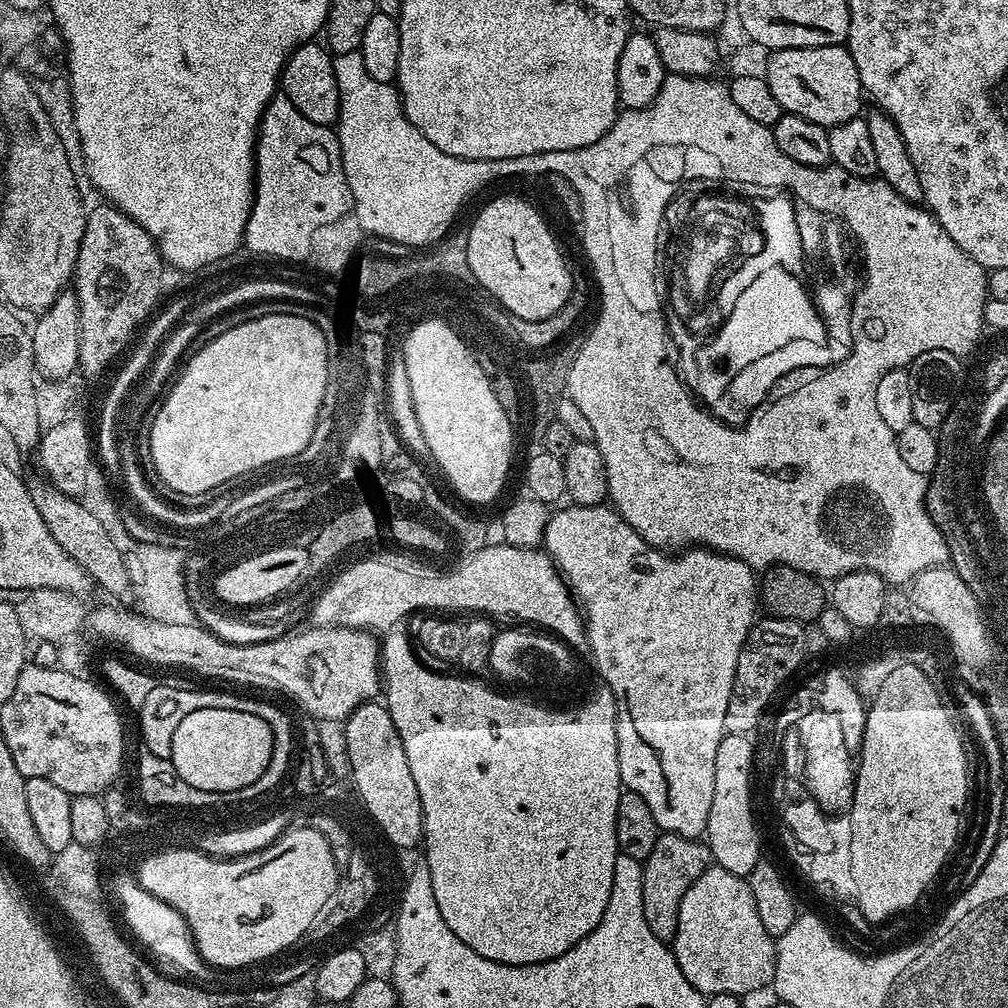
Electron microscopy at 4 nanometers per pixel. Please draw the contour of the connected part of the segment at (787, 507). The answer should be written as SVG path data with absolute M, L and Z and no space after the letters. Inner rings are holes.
M351 52L350 54L342 54L335 57L332 65L334 66L334 78L338 78L338 94L340 95L340 119L335 125L334 131L336 139L340 141L340 153L342 154L342 166L346 174L346 182L348 183L350 208L369 237L381 236L382 239L393 240L396 244L420 244L423 240L430 240L426 242L436 242L449 231L448 223L455 218L456 211L479 188L484 188L487 184L494 183L495 180L504 180L507 176L541 176L541 178L547 178L551 175L561 176L562 178L566 178L566 182L570 182L570 186L574 186L574 190L580 196L582 214L580 215L579 223L581 225L584 224L584 252L588 255L589 262L592 263L592 272L596 275L597 286L600 287L600 305L598 305L598 311L603 316L672 316L672 328L676 328L676 332L680 332L680 324L684 324L684 336L688 336L688 328L692 328L692 336L696 336L696 340L688 340L688 344L696 344L696 360L684 360L684 364L680 364L680 376L672 376L672 372L668 372L668 364L660 364L660 360L656 360L656 348L664 348L664 344L656 344L656 340L640 340L640 344L644 344L644 348L640 348L640 356L636 356L636 360L612 360L612 352L608 352L608 348L602 347L602 338L598 334L591 334L592 336L585 338L584 345L577 350L576 356L574 352L566 369L566 396L569 396L576 403L577 410L584 415L584 420L588 423L589 430L592 431L593 437L591 436L591 439L594 441L596 449L602 454L602 462L606 462L608 500L611 507L616 509L618 515L647 544L661 550L683 550L689 546L703 546L712 549L714 552L722 552L725 556L738 558L742 562L746 562L754 570L767 570L774 567L775 564L785 564L794 570L802 570L806 574L817 577L824 582L831 582L837 576L845 576L851 572L873 572L881 576L889 585L907 585L918 574L922 574L922 570L938 568L949 563L947 544L944 541L942 533L939 532L938 527L935 525L935 519L929 505L928 508L924 505L924 495L927 492L929 495L930 492L929 481L922 474L914 474L914 470L910 470L910 466L906 466L906 462L902 462L902 458L898 454L898 446L896 445L896 433L890 430L890 426L886 426L885 420L878 414L878 406L874 406L874 393L878 391L878 382L882 382L882 374L886 374L895 368L907 368L914 358L918 358L918 354L922 354L926 350L950 350L950 354L961 358L967 357L967 352L980 340L980 328L983 329L985 327L984 301L989 299L988 272L978 262L974 262L974 258L970 258L970 254L966 254L957 246L954 238L950 238L950 234L946 234L946 230L942 230L942 226L933 218L932 213L928 211L927 207L920 204L912 204L906 198L902 198L902 194L898 194L898 190L894 190L894 186L890 186L885 180L852 176L846 170L835 166L811 168L810 166L802 166L798 162L794 162L794 158L786 158L786 154L782 154L782 150L778 150L778 142L774 142L774 134L771 127L762 122L754 122L754 118L750 118L747 114L742 114L742 110L738 110L738 105L735 104L734 98L730 98L728 84L724 82L719 84L716 78L673 74L665 75L662 82L662 90L658 90L658 98L654 98L654 102L650 106L646 106L645 108L629 108L621 111L616 117L614 126L610 126L610 130L601 140L594 142L590 146L582 146L579 152L550 150L546 154L530 154L522 158L467 160L466 158L458 158L454 154L446 154L442 150L438 150L438 146L434 146L434 142L430 142L430 138L426 138L420 133L404 117L404 103L400 101L399 91L392 84L383 84L375 78L370 78L370 74L366 74L366 66L362 62L359 52ZM675 212L680 216L692 216L697 212L700 215L700 224L694 225L689 232L682 233L680 244L674 245L673 248L667 248L664 244L655 244L655 240L660 236L660 231L664 228L664 216L672 216ZM696 240L730 241L730 254L725 260L720 260L720 264L716 264L716 268L712 268L712 276L708 276L708 288L704 288L704 292L700 292L700 296L696 296L696 292L692 292L692 284L688 284L688 264L694 254L692 252L692 244L696 244ZM664 264L678 265L678 289L660 288L664 284ZM760 280L764 280L764 316L732 316L732 312L736 312L736 304L740 304L740 300L744 300L744 292L748 292L748 288L752 288L752 284L760 284Z

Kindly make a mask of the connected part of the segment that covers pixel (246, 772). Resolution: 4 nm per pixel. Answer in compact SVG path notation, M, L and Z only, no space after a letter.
M197 714L189 717L188 721L181 725L180 733L176 735L176 766L179 779L185 781L192 787L201 788L236 788L236 784L248 784L260 768L264 768L264 760L268 760L268 731L262 730L262 725L253 722L252 716L236 716L235 714Z

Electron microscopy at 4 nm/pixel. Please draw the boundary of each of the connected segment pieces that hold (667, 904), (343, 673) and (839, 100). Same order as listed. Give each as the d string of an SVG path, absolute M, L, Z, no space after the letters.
M673 832L663 833L658 842L654 842L654 850L642 862L642 911L646 913L646 922L650 922L650 930L665 942L671 941L678 926L678 906L682 906L682 894L698 882L698 878L713 863L712 852L703 839L682 838Z
M308 626L305 632L297 636L285 635L281 639L258 642L254 645L232 645L211 634L201 637L192 635L192 648L200 652L200 664L208 664L212 672L221 672L223 675L234 674L245 680L259 682L267 687L273 684L281 688L289 701L297 700L305 708L309 717L319 720L347 720L344 712L320 712L320 704L332 704L332 684L340 684L336 692L340 692L340 704L355 704L356 707L375 701L382 688L380 675L380 644L371 631L360 631L357 628L321 628Z
M844 44L775 49L768 56L766 79L785 113L818 122L823 128L833 128L861 115L858 66L854 66L854 58Z

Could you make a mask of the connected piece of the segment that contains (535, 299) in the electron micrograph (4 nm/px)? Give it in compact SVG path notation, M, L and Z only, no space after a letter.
M516 196L492 200L467 225L466 258L481 289L516 320L545 320L574 291L568 264L546 221L532 204Z

